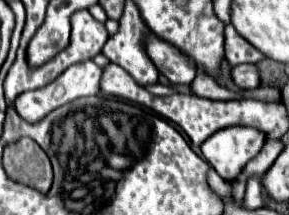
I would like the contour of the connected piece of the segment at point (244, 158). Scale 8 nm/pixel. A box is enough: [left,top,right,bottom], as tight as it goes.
[201,127,265,181]

